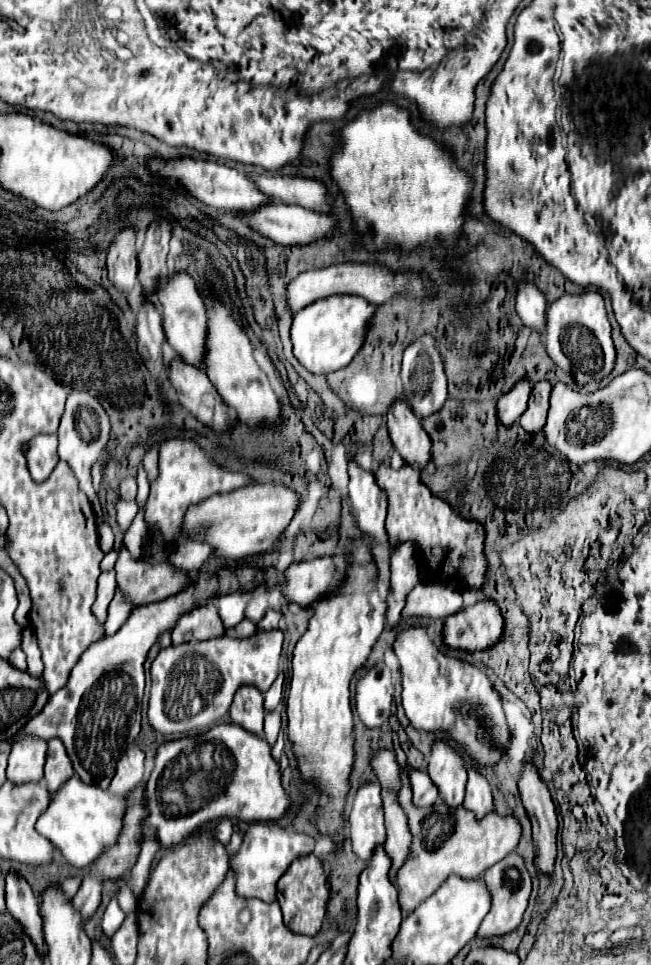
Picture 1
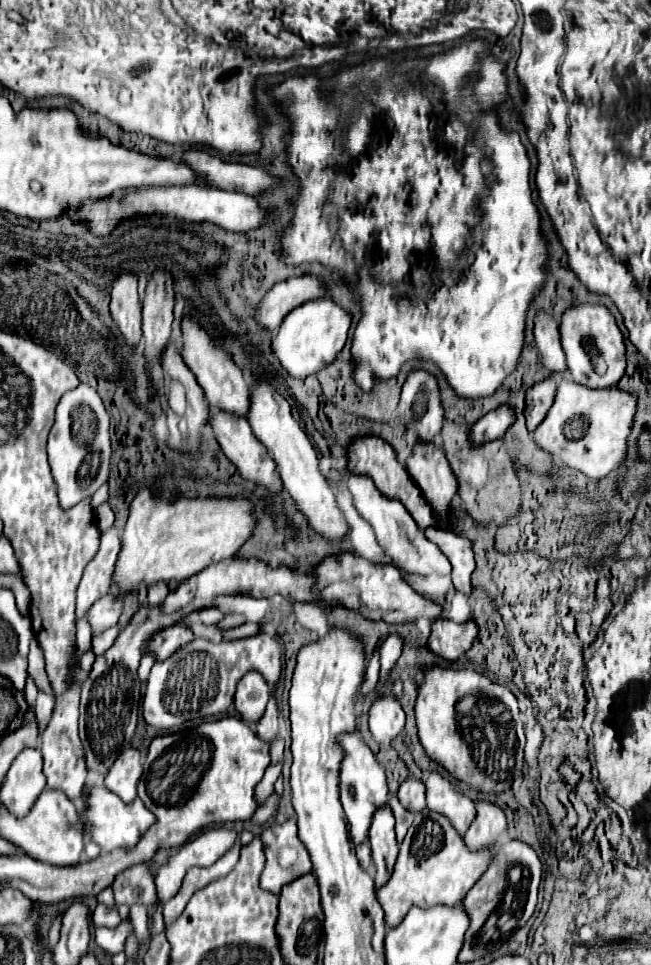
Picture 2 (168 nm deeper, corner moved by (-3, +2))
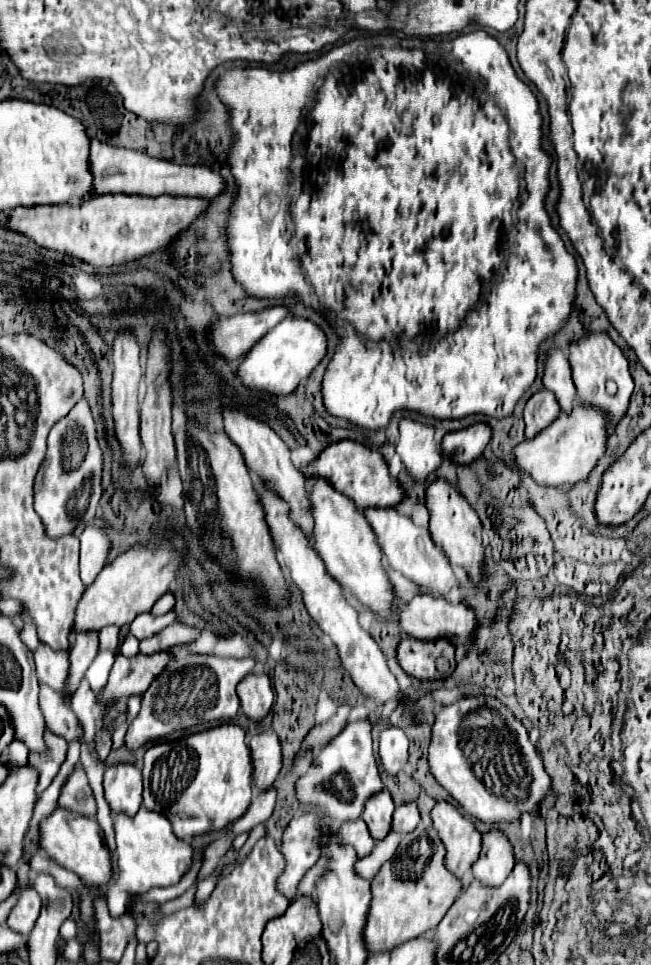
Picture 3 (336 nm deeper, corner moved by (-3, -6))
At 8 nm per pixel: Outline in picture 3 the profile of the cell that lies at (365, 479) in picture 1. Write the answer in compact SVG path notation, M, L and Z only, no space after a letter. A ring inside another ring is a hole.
M368 507L368 509L364 509L364 517L368 519L372 531L376 533L378 545L380 545L382 553L388 559L388 563L385 561L385 571L386 569L392 570L392 573L389 573L388 576L392 584L395 579L408 577L410 581L414 581L420 587L432 591L434 595L444 595L452 585L456 585L456 577L452 573L450 561L446 561L444 551L430 541L428 529L422 529L422 527L414 525L410 517L400 515L392 507L386 507L386 509L382 509L382 507Z

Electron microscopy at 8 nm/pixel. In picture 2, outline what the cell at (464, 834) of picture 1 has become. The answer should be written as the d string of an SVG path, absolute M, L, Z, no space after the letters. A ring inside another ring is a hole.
M428 809L416 813L414 823L400 845L392 877L380 889L376 889L376 897L384 909L384 923L388 927L400 925L410 907L430 909L432 905L458 905L484 873L488 863L490 851L472 853L466 849L462 837L456 833L456 829L452 829L446 817Z

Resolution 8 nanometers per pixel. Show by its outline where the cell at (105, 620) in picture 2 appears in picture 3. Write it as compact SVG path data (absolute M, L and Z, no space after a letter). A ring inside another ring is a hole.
M98 631L78 633L74 645L70 649L70 679L68 679L68 693L74 693L80 677L86 673L90 663L98 653Z

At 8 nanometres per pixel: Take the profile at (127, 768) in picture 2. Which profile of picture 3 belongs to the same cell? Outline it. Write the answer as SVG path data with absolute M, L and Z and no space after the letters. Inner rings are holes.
M130 763L110 765L104 773L104 795L106 795L106 801L110 803L112 813L124 811L126 815L134 815L142 803L142 771Z

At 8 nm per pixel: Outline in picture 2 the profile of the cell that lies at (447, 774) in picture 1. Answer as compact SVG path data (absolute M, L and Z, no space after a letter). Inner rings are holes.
M426 773L422 781L426 785L428 809L448 817L452 827L464 837L464 833L468 831L468 825L476 817L474 801L470 801L460 791L456 791L456 785L440 777L438 773Z

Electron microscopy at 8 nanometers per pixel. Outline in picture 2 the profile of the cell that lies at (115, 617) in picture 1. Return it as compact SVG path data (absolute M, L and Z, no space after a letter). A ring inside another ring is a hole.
M112 627L112 629L96 635L96 637L92 639L92 653L94 653L96 657L98 657L100 653L104 653L106 649L112 647L112 643L116 641L116 637L118 637L118 627Z

